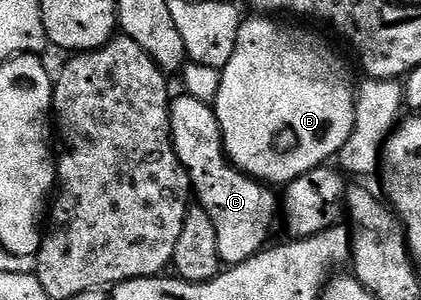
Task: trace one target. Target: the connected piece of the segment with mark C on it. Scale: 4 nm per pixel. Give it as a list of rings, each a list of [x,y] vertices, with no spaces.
[[[187,93],[174,98],[169,104],[169,127],[173,131],[173,148],[179,161],[187,169],[192,194],[196,202],[211,217],[215,225],[215,237],[219,241],[219,257],[222,264],[238,267],[243,261],[255,257],[270,246],[273,226],[279,223],[279,199],[273,196],[274,188],[262,185],[257,180],[237,170],[225,154],[225,143],[221,140],[221,126],[216,110],[210,104],[199,101]]]

